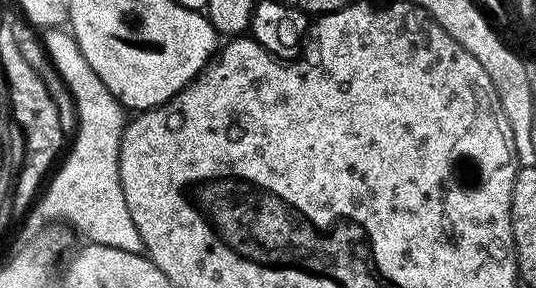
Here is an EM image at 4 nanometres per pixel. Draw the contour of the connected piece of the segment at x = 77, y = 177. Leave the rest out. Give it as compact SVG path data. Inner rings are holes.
M64 28L46 29L43 37L45 53L53 49L48 60L67 88L71 105L77 108L77 138L73 141L73 150L65 162L60 162L61 170L59 165L48 178L39 197L41 213L46 217L44 220L72 227L78 234L81 232L84 240L91 245L145 253L139 230L135 228L135 223L131 223L131 211L127 211L127 199L123 199L119 179L119 151L127 124L127 110L106 87L103 79L91 71L91 63L83 59L83 51L79 51L72 32Z

